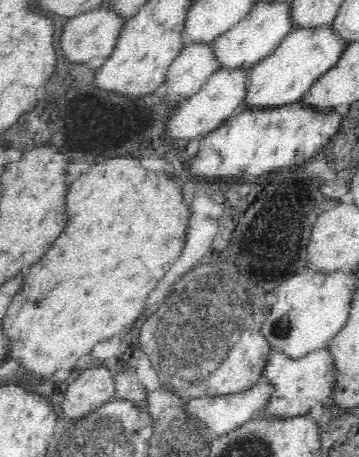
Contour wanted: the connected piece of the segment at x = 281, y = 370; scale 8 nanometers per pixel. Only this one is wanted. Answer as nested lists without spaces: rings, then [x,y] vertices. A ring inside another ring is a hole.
[[[326,347],[315,350],[303,358],[297,358],[297,360],[291,360],[281,353],[271,352],[264,364],[259,383],[267,384],[272,391],[256,417],[281,420],[307,414],[327,398],[330,393],[333,372],[334,369],[332,369],[332,362]]]

